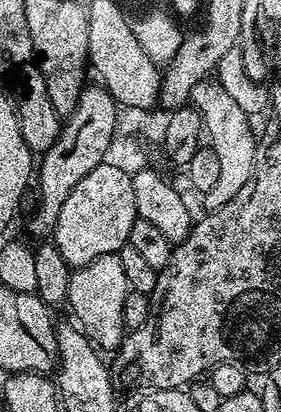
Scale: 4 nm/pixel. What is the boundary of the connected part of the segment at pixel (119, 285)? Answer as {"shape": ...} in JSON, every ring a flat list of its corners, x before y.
{"shape":[[102,254,86,266,71,269,69,278,67,307,72,307,75,323,81,332,96,345,97,349,115,350,124,341,126,329,122,318,122,306,129,294,122,258,118,254]]}

